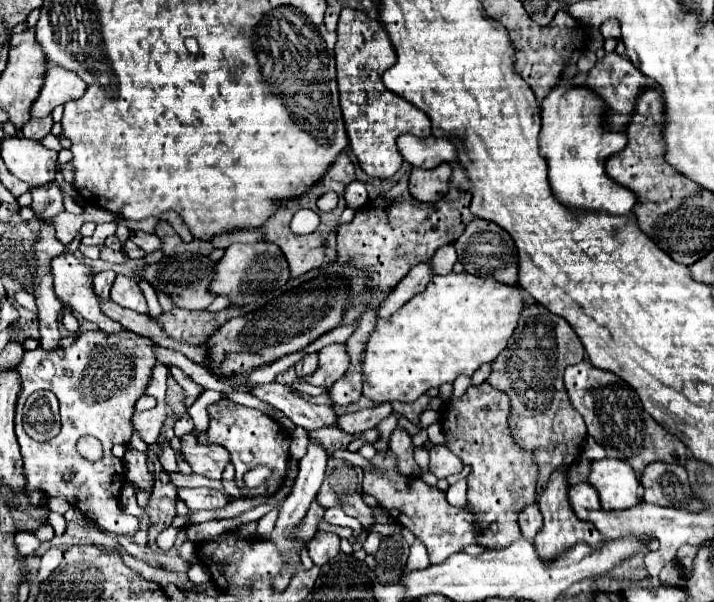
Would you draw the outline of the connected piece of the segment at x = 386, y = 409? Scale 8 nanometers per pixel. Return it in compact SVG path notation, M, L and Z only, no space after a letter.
M381 403L379 407L373 409L363 409L357 413L347 413L337 419L337 427L345 433L363 433L367 429L375 429L381 419L385 419L391 413L389 403Z

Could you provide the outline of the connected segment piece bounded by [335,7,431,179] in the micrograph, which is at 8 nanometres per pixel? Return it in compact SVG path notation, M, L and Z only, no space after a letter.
M345 7L339 15L337 37L339 37L337 45L335 45L337 85L339 85L341 111L343 111L351 151L355 153L361 169L367 175L377 177L377 179L389 179L403 163L403 157L397 151L395 139L401 133L429 137L431 121L415 105L411 105L409 101L405 101L385 89L381 75L397 59L395 59L395 49L393 49L387 33L381 29L379 21L369 19L365 13L361 13L357 9Z

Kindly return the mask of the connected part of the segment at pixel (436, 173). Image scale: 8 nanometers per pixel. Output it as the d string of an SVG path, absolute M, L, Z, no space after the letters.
M443 163L435 169L419 169L415 167L411 171L409 189L411 195L425 203L435 203L443 199L449 191L449 179L451 179L451 163Z

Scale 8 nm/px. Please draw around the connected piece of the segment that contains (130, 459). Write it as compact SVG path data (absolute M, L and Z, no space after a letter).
M127 451L123 457L125 465L125 477L127 481L135 483L137 489L151 493L153 491L153 475L147 469L147 455L137 451Z

